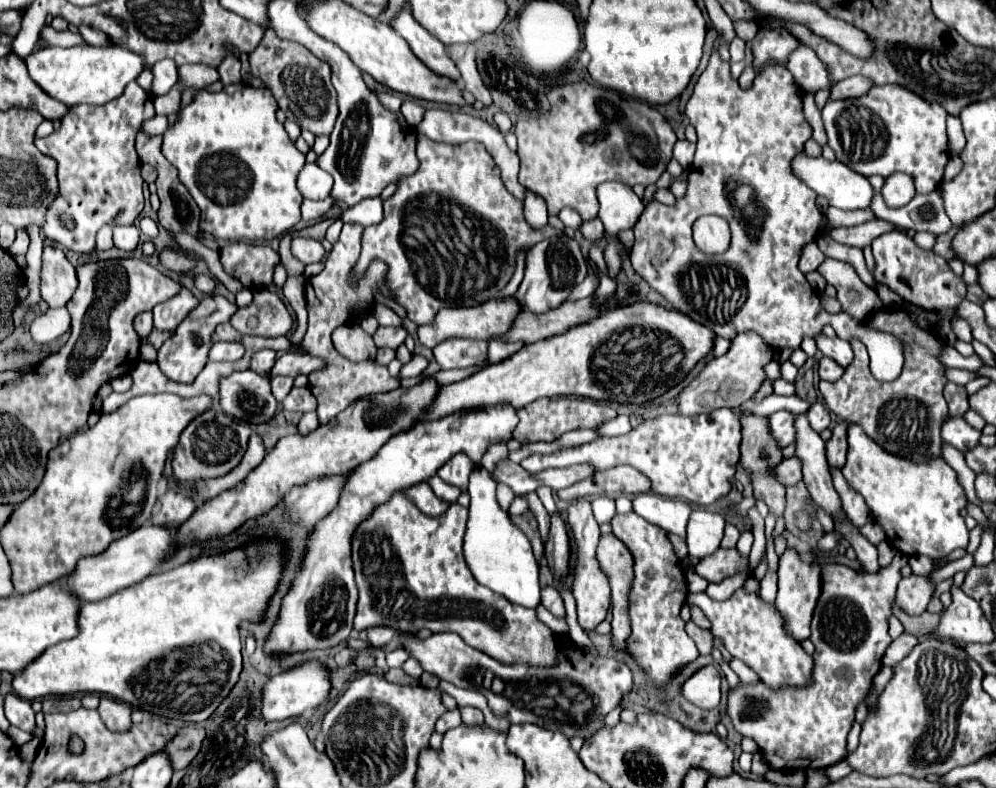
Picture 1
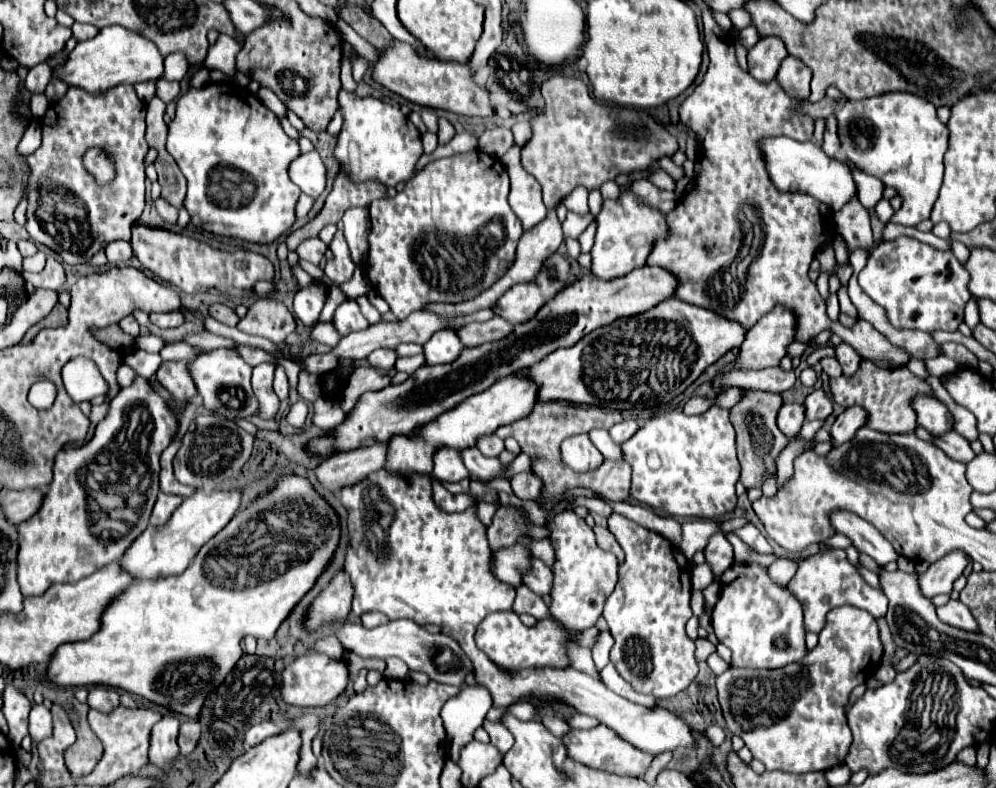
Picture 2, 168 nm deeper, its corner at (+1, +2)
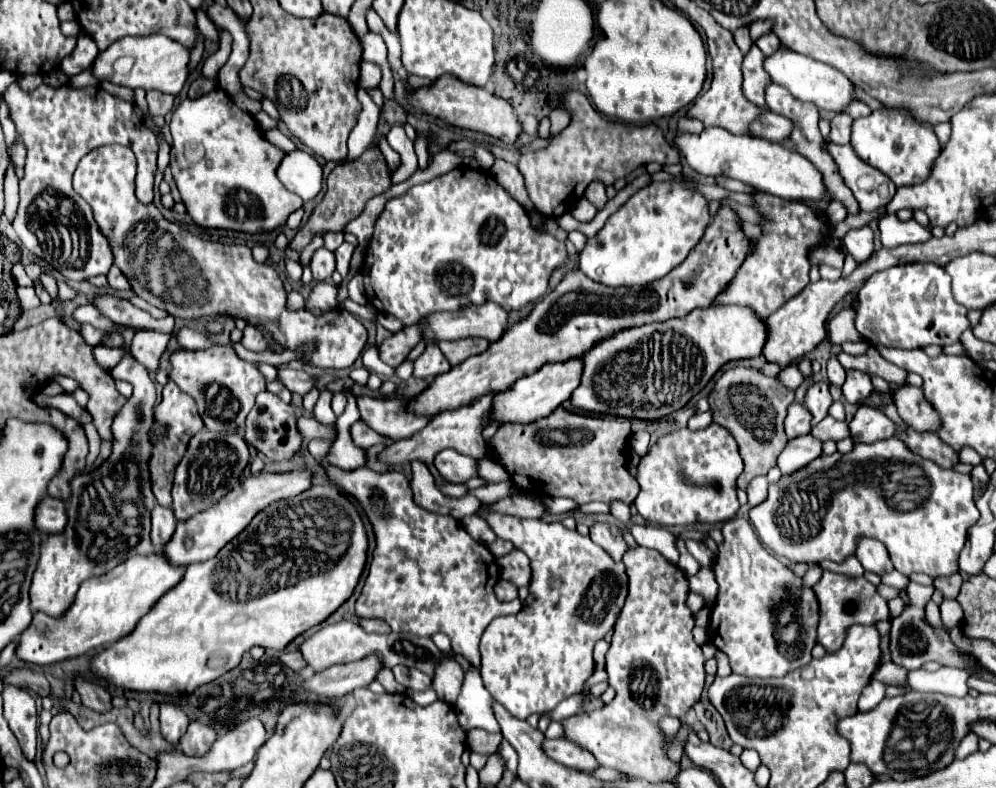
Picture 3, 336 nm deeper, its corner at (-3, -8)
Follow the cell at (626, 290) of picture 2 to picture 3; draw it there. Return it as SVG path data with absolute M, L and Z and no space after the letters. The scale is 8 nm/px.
M720 207L686 261L660 281L652 281L640 289L608 287L584 277L580 269L570 271L552 293L534 305L534 311L526 319L514 323L496 343L490 343L488 351L468 357L448 373L438 375L422 393L410 397L406 407L418 417L432 419L444 411L478 401L484 395L506 391L520 377L536 373L546 363L564 363L582 357L592 345L622 329L684 317L696 307L710 307L712 299L732 281L750 247L750 239L740 231L740 219L728 207Z

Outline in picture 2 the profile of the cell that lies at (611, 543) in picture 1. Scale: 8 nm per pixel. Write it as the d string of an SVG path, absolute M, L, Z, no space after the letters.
M596 525L596 527L594 527L594 533L596 533L598 545L600 545L604 551L614 553L614 555L618 557L618 561L624 559L624 551L618 547L618 543L616 543L616 539L614 539L614 535L610 533L608 527L598 527L598 525Z

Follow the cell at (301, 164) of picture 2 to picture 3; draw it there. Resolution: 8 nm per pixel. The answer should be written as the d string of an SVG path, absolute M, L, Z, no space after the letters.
M298 149L298 151L288 153L288 155L284 157L284 161L280 163L280 171L278 171L276 175L278 175L278 179L282 181L282 185L284 185L286 189L290 189L292 193L300 195L302 201L312 201L312 199L322 191L322 183L324 183L324 179L322 179L322 165L320 165L320 163L316 161L316 157L314 157L312 153L308 153L308 151Z

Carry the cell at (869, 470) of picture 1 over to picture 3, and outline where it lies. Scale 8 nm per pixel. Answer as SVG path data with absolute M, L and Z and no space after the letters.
M892 435L868 445L858 443L846 455L820 455L804 469L784 475L778 483L770 485L768 499L750 509L750 521L762 545L792 563L820 563L822 559L844 561L848 555L854 555L856 539L868 535L886 545L890 559L900 573L940 577L959 571L958 557L968 530L980 517L972 493L970 475L942 469L934 461L922 459L912 453L900 437Z

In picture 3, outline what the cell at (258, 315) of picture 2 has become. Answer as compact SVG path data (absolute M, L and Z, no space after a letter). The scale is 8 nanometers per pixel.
M248 325L246 329L244 329L244 337L242 337L242 341L240 341L246 349L250 349L250 351L268 351L270 349L270 341L266 339L266 335L258 329L258 327L254 327L254 325Z

